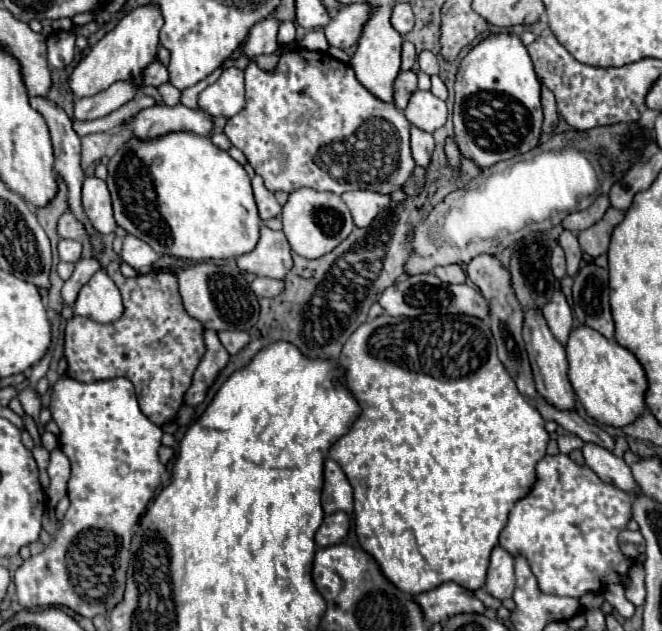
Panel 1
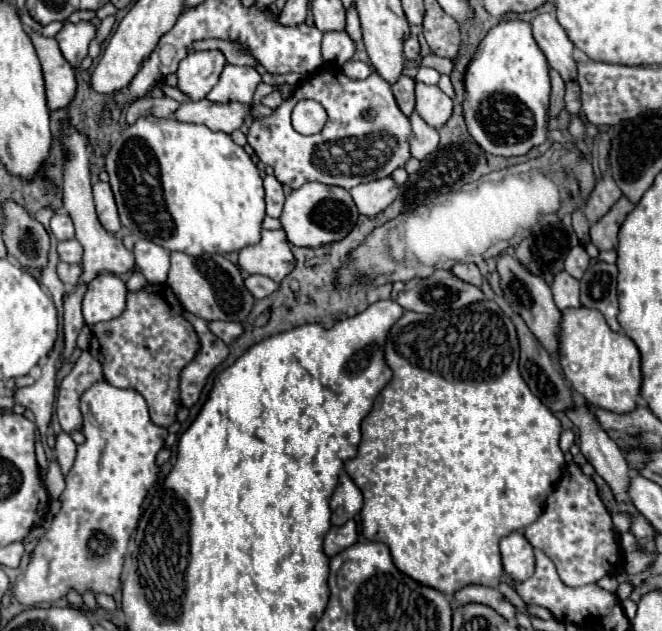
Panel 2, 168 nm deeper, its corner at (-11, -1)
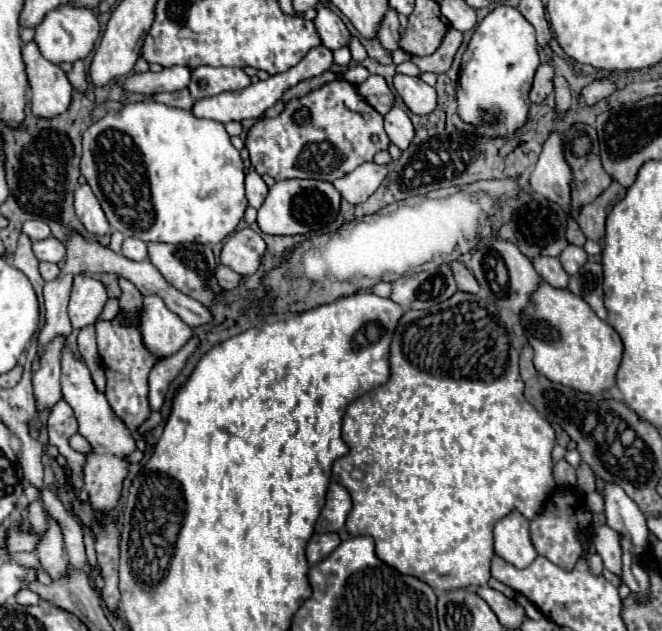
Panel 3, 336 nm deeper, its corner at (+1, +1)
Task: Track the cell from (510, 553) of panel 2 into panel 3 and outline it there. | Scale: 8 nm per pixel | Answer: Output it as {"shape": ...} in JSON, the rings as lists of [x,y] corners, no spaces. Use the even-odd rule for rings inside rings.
{"shape":[[[510,513],[500,519],[494,527],[494,553],[514,565],[516,569],[528,567],[536,559],[536,549],[532,547],[528,533],[528,519],[520,513]]]}

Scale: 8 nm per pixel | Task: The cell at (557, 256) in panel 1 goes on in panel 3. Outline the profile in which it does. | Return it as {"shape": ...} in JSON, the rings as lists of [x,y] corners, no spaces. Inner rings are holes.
{"shape":[[[568,245],[562,253],[560,253],[560,263],[564,267],[564,271],[568,275],[574,275],[584,263],[586,263],[586,251],[582,247],[576,247],[576,245]]]}

